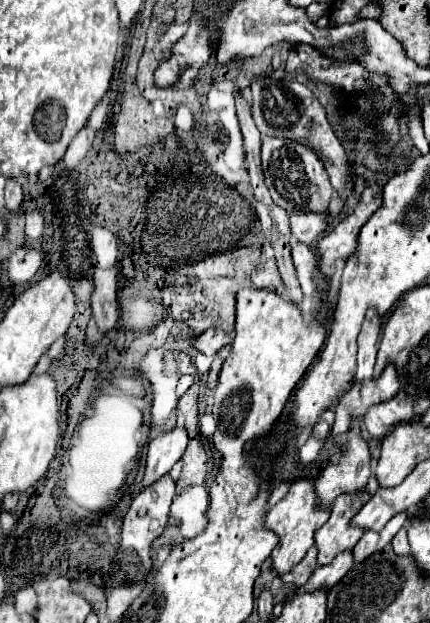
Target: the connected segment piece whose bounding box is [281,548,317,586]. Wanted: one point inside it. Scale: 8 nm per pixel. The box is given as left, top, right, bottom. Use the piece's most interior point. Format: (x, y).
(300, 574)

